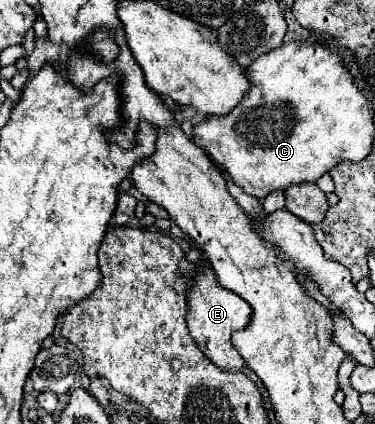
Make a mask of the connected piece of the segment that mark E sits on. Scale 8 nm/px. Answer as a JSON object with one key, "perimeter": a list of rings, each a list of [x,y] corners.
{"perimeter":[[[204,268],[204,274],[194,278],[192,290],[188,292],[188,328],[190,336],[196,340],[198,348],[204,352],[206,358],[210,358],[216,366],[220,366],[226,372],[242,372],[244,360],[232,346],[232,332],[244,330],[250,324],[252,308],[246,300],[242,300],[238,294],[226,290],[218,284],[214,272],[210,268]]]}

